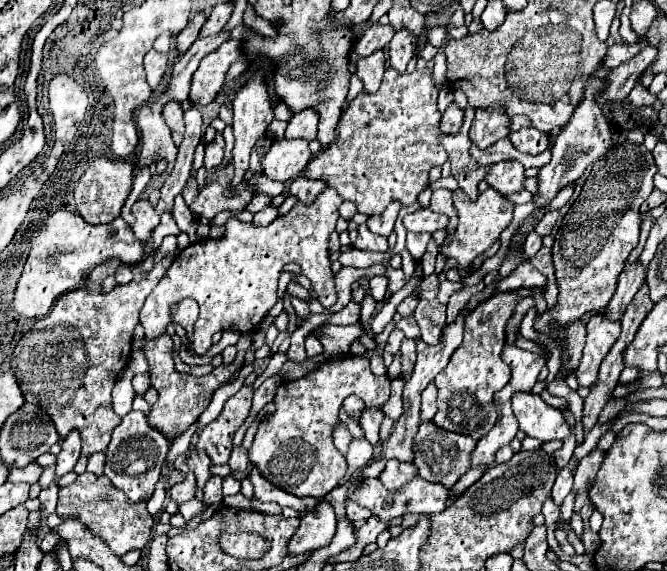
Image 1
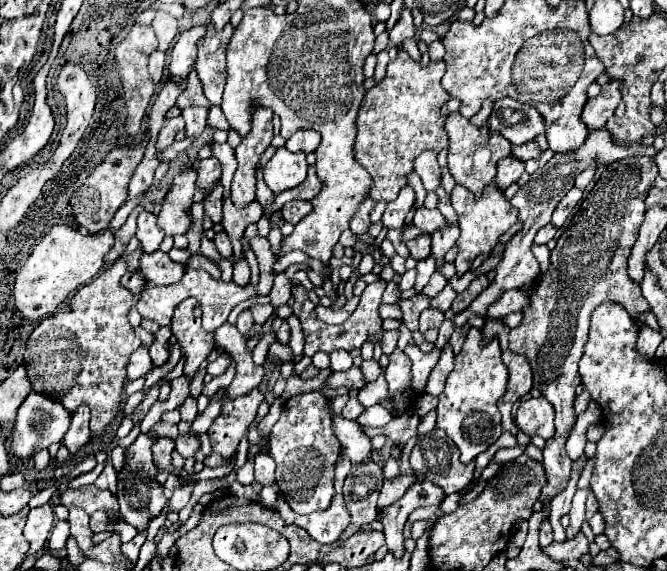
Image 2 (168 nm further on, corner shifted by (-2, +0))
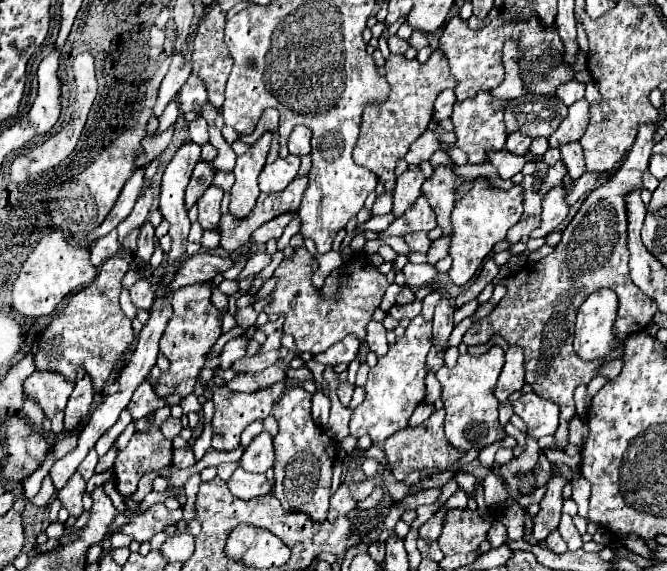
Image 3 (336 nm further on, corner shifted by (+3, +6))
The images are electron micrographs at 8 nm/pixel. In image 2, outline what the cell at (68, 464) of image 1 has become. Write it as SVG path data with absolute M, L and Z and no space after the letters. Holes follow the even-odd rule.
M81 404L71 420L71 428L65 434L65 446L69 448L71 454L75 454L81 446L85 446L91 438L91 430L89 430L89 408L85 404Z

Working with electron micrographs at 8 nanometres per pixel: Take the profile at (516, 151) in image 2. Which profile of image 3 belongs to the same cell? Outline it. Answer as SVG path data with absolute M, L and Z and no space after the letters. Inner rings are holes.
M508 134L506 150L514 152L514 154L520 154L520 156L526 156L528 154L528 148L530 148L530 142L532 142L530 136L524 136L524 134Z

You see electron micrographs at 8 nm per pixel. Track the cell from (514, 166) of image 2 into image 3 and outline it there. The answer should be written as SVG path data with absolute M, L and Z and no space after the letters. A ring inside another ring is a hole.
M492 150L492 152L488 154L488 162L496 166L496 170L498 170L498 174L500 174L502 180L508 180L508 178L512 178L514 174L522 172L522 168L524 168L524 164L526 164L524 156L512 154L512 152L508 152L508 150L498 150L498 152Z

